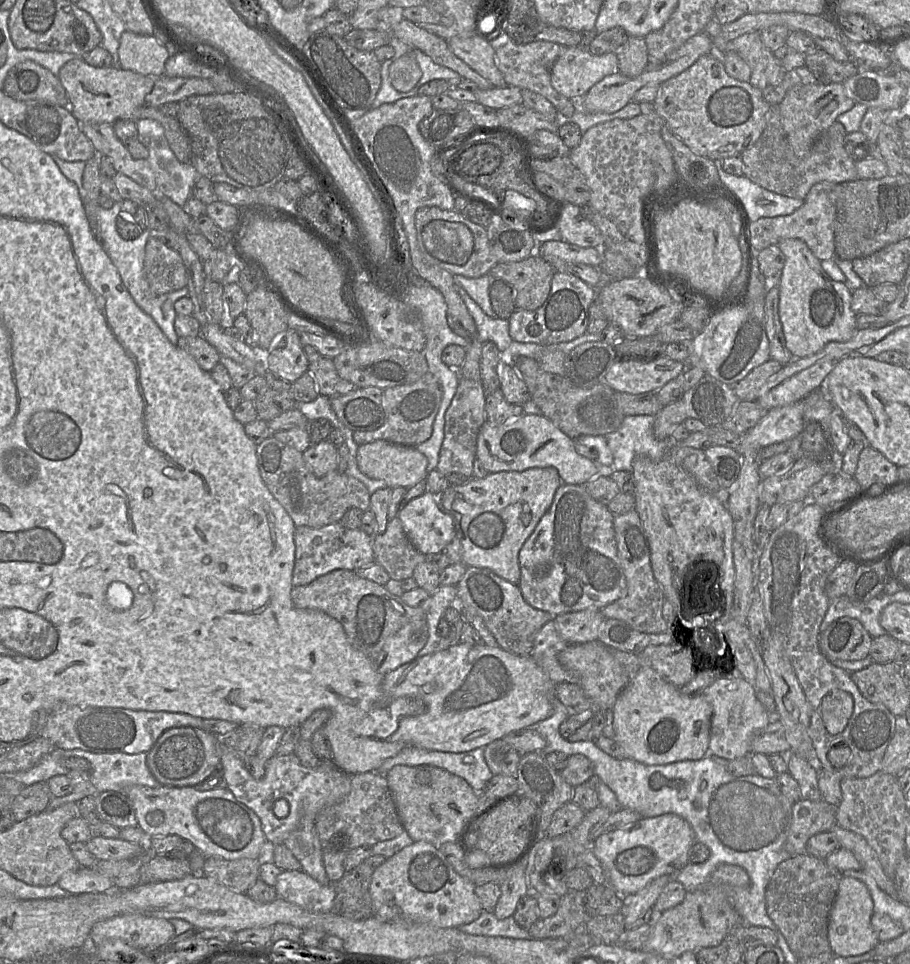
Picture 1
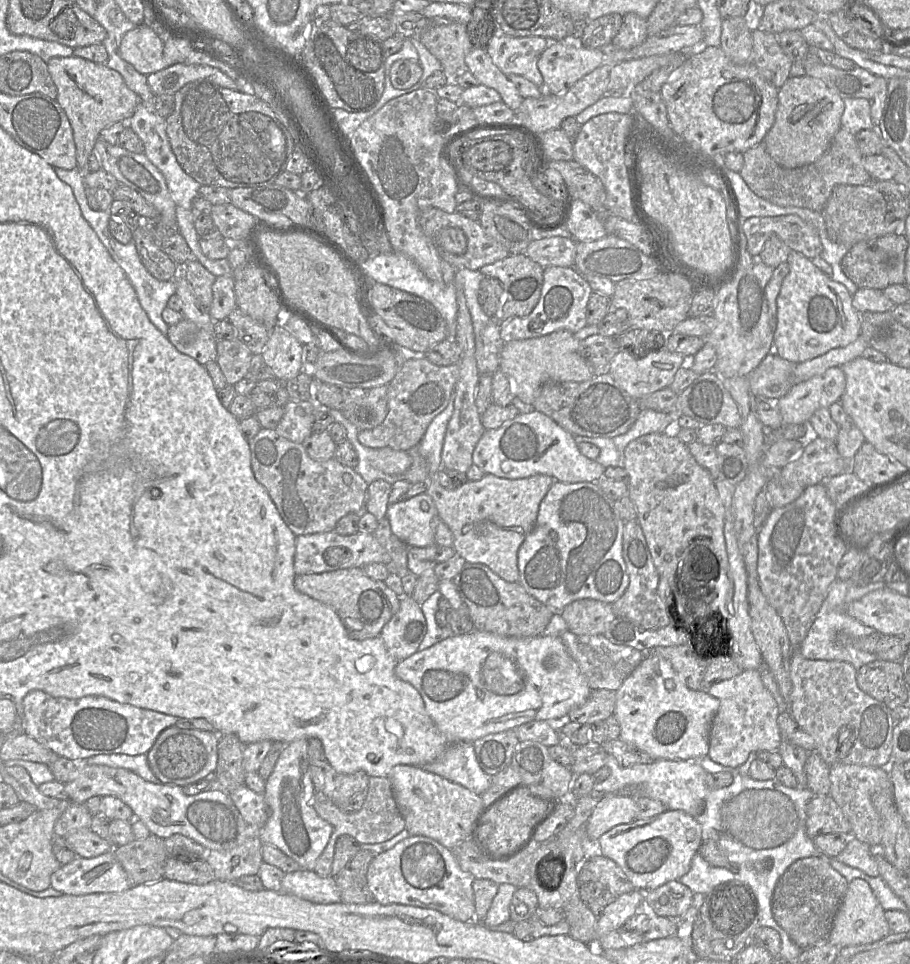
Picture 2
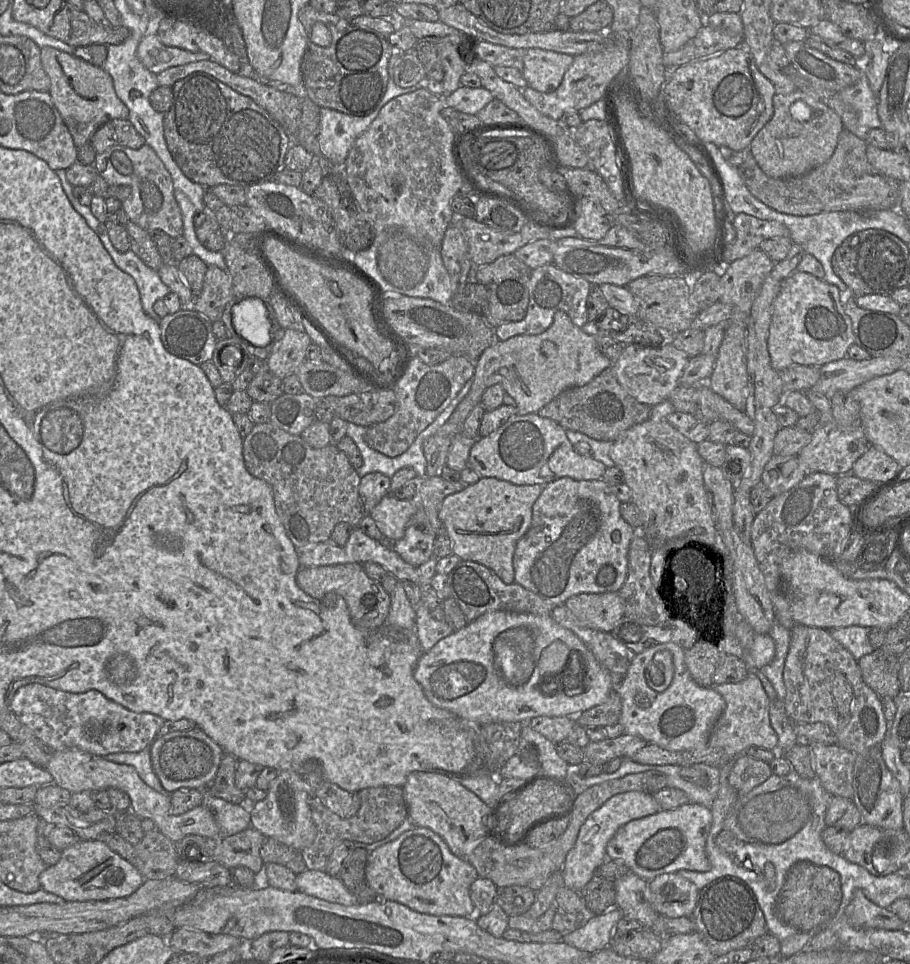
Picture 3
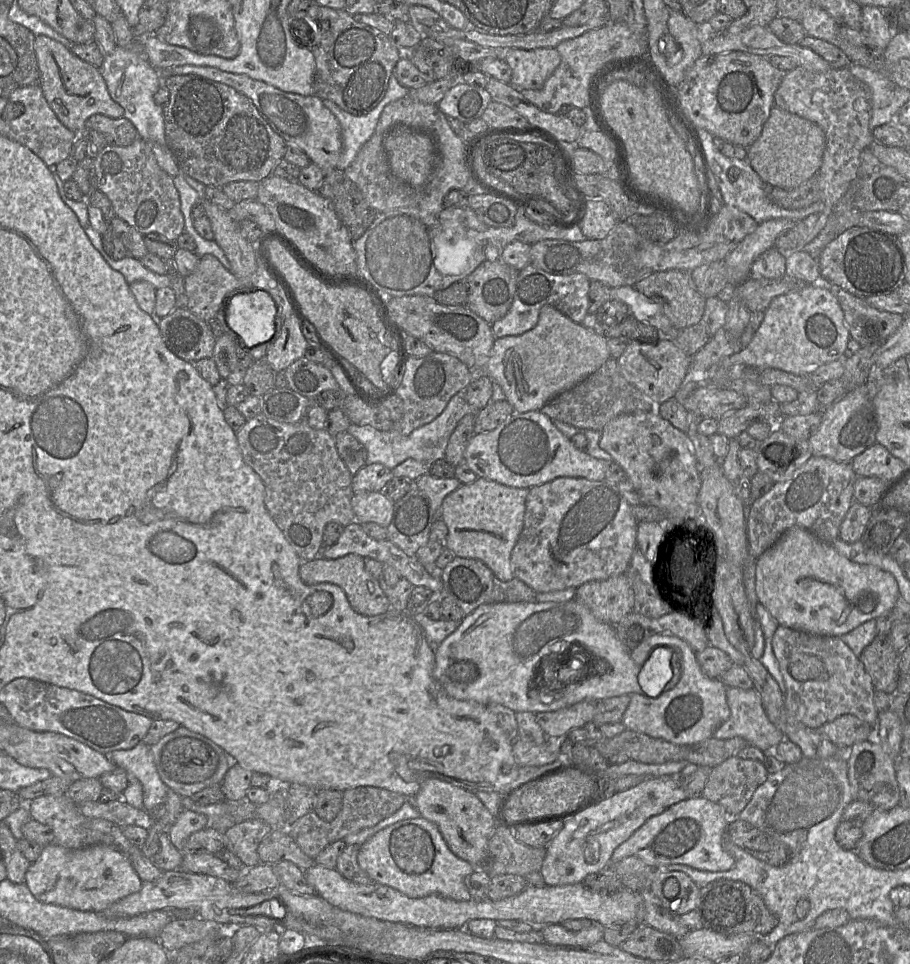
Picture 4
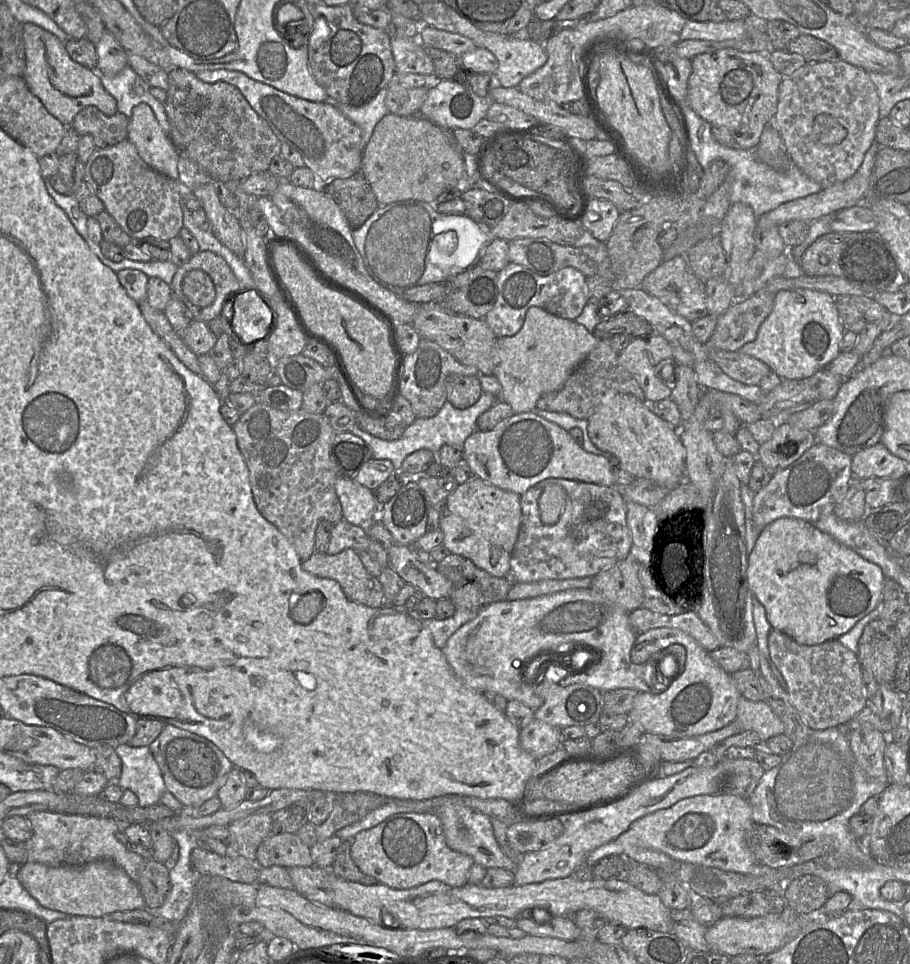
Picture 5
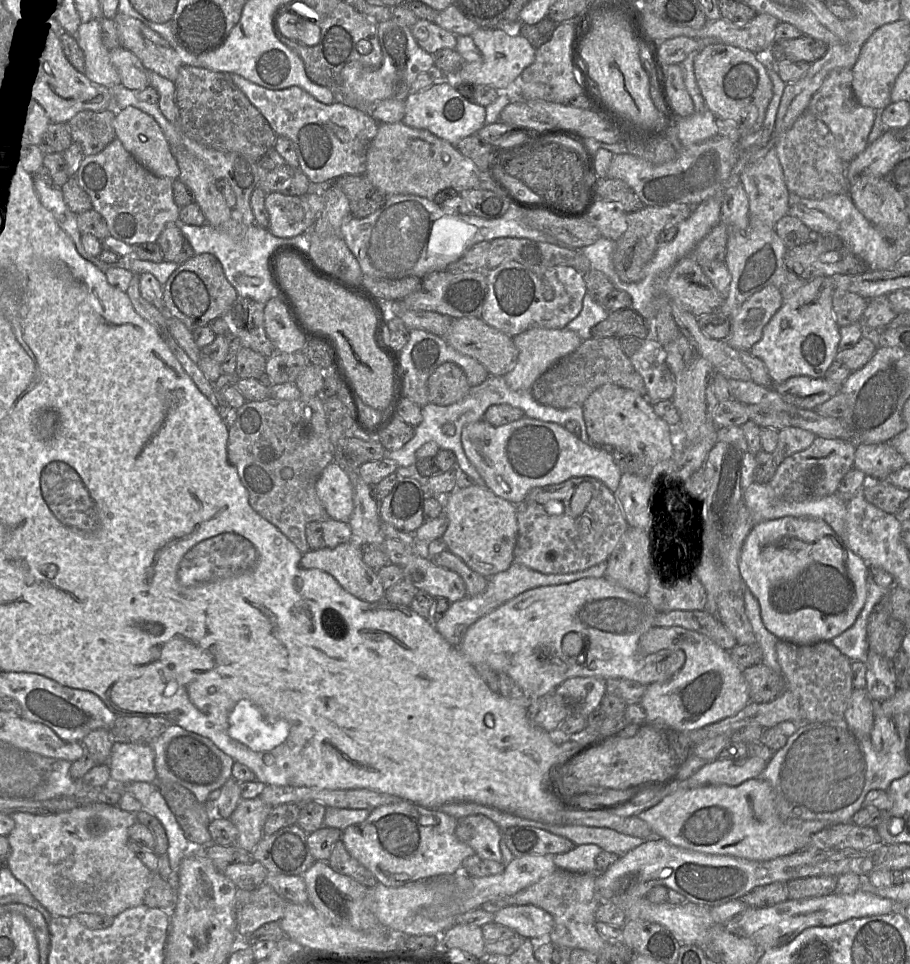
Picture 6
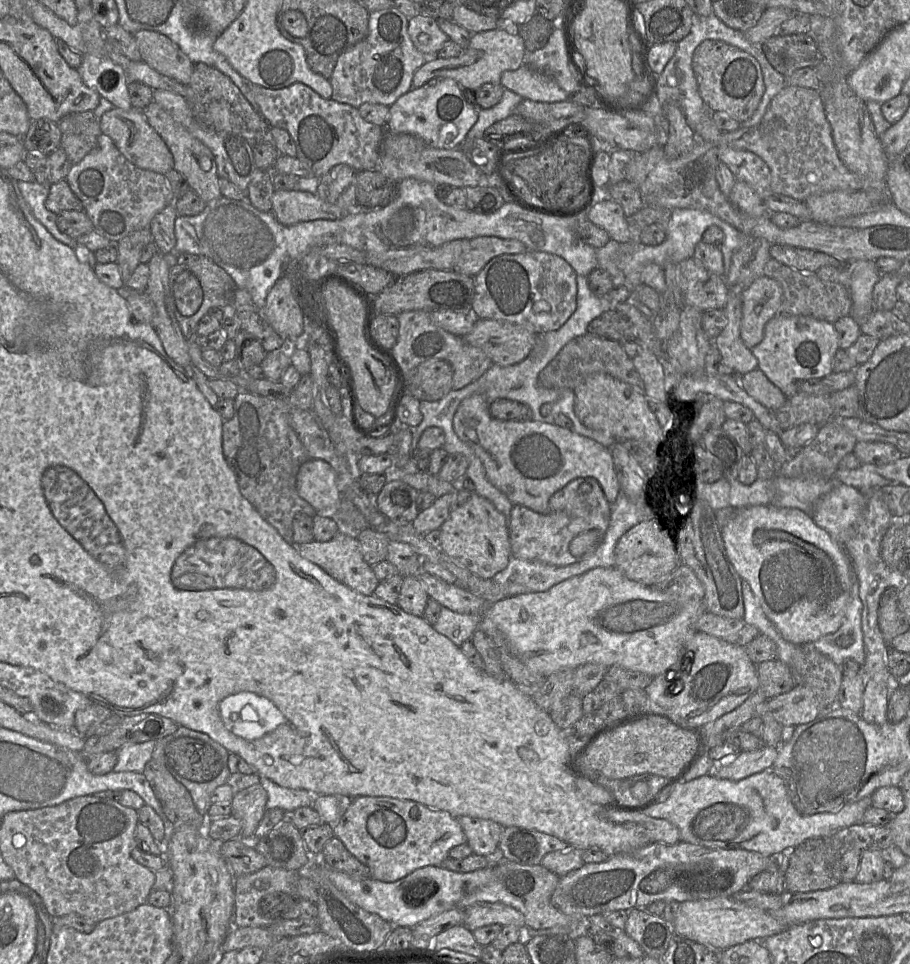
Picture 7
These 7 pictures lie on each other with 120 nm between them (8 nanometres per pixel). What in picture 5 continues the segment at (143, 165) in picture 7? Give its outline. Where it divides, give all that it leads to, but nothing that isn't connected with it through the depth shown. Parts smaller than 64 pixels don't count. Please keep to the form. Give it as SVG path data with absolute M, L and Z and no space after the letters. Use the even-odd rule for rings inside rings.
M141 103L133 108L127 139L136 147L139 156L150 168L169 179L179 180L177 167L179 153L170 138L163 132L149 105Z

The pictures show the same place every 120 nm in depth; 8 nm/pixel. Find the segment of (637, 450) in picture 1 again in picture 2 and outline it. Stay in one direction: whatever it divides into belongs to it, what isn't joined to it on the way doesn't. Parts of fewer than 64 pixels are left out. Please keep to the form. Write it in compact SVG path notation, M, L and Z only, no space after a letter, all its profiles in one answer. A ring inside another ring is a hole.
M642 409L637 420L625 433L612 438L620 455L624 454L626 446L640 436L651 433L671 434L676 428L676 419L673 414L655 411L652 409Z

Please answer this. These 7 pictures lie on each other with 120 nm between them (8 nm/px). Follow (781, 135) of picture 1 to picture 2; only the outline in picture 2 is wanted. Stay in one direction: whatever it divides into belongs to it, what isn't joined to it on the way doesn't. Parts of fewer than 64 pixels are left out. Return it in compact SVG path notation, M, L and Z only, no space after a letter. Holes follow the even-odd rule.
M840 128L827 151L816 161L798 168L780 166L766 151L763 142L743 153L743 166L738 172L748 187L759 197L778 206L823 211L832 190L838 185L864 185L872 180L863 167L855 135Z

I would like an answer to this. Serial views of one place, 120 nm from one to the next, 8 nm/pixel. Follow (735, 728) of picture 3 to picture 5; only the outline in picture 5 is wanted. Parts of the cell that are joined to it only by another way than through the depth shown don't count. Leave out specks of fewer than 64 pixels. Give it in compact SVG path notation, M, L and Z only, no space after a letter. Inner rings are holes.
M741 696L734 720L742 731L755 731L764 743L773 736L784 734L782 720L772 711L766 701L750 701Z

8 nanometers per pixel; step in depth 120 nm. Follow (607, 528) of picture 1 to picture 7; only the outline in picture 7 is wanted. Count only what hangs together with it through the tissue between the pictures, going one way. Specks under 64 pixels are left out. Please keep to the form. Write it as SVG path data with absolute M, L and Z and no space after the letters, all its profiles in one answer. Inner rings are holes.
M593 477L575 478L555 492L548 503L549 511L545 513L523 505L513 505L509 520L512 556L555 566L568 566L589 557L593 552L575 557L570 552L570 543L578 535L594 529L605 533L610 522L611 506L600 483ZM585 482L591 485L591 491L581 493L579 487Z

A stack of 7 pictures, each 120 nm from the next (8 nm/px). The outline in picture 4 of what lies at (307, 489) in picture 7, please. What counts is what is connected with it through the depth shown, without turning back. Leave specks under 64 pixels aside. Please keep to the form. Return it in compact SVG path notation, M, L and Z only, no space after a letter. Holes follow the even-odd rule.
M380 492L354 493L351 499L355 522L373 522L387 528L393 519L394 501Z

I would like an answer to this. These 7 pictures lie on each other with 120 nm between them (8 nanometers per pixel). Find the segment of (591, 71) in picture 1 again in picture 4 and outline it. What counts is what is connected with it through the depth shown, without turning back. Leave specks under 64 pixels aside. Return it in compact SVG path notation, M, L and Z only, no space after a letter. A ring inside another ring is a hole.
M510 48L502 59L511 69L510 84L519 90L541 89L561 61L556 48Z

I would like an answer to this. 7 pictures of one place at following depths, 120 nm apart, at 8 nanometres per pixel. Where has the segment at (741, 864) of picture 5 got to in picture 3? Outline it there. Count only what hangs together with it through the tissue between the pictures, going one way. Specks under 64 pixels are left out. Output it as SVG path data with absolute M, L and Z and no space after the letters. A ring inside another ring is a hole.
M688 802L671 810L660 810L620 827L606 845L606 857L622 862L646 881L679 870L707 872L711 865L705 847L712 822L711 809L701 804Z

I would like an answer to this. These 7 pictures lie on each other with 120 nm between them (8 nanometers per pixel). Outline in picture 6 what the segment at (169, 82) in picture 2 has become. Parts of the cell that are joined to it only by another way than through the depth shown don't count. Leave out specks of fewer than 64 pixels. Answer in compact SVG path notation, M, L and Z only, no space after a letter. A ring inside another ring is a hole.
M227 74L267 120L275 134L293 143L299 159L299 170L311 183L365 173L367 151L378 130L378 122L366 111L340 102L323 104L298 86L270 90L238 74Z

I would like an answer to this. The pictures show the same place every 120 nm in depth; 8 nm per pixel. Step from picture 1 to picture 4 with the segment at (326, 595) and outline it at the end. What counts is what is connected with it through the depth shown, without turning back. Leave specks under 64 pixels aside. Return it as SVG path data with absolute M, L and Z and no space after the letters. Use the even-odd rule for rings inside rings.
M348 554L337 559L326 559L318 555L313 560L301 562L299 568L301 580L308 584L332 583L343 589L347 599L359 614L365 616L376 616L387 612L390 603L376 578L366 569L364 558L357 554Z

